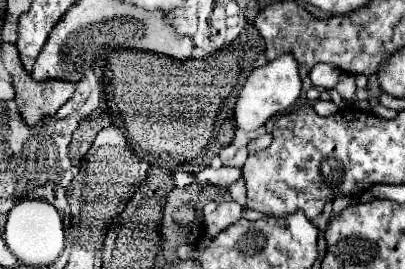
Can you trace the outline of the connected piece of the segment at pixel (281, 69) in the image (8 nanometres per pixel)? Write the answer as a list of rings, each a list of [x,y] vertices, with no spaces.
[[[282,55],[280,59],[268,61],[264,67],[258,67],[250,73],[250,77],[246,79],[236,107],[234,107],[234,121],[236,127],[244,129],[244,131],[256,131],[258,127],[262,127],[272,115],[282,113],[286,109],[290,109],[296,99],[300,97],[300,75],[298,75],[298,63],[296,59],[292,59],[292,55]]]

